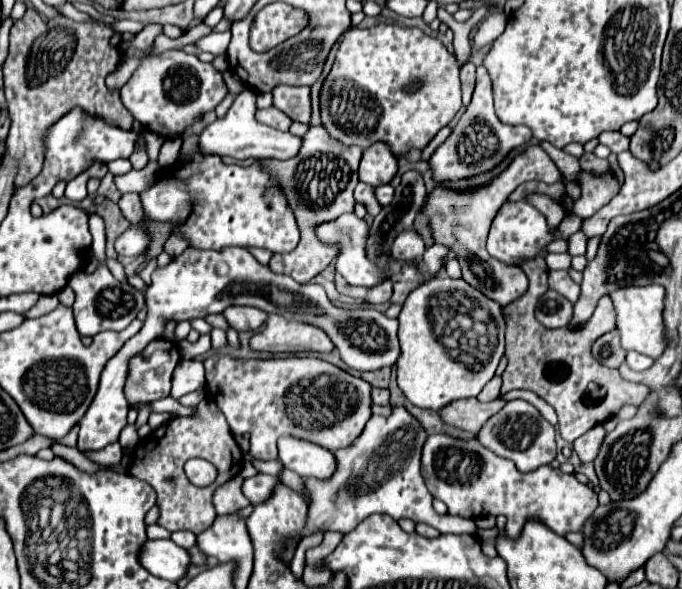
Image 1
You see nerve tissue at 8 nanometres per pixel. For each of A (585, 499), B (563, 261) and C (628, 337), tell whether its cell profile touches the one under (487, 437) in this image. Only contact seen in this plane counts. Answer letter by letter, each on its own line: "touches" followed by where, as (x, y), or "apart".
A: touches (508, 458)
B: apart
C: apart

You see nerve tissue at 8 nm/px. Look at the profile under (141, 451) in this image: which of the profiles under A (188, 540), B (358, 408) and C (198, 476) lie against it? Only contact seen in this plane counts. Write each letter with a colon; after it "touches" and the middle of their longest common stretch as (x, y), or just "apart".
A: touches (186, 529)
B: touches (222, 413)
C: touches (204, 460)

